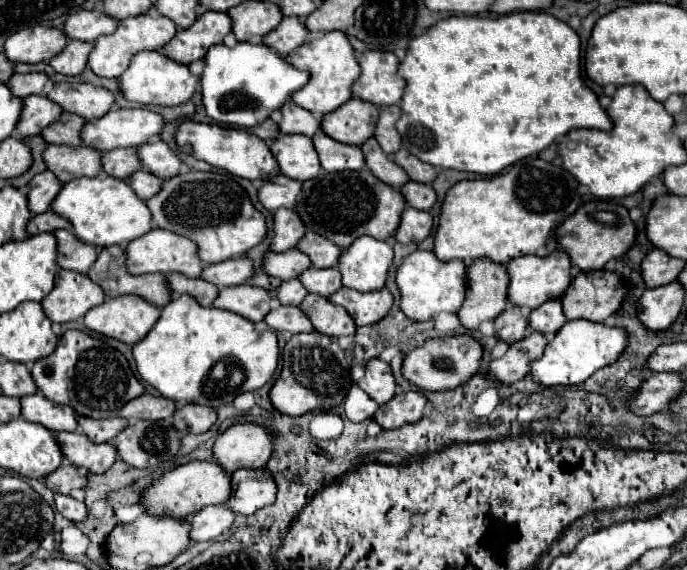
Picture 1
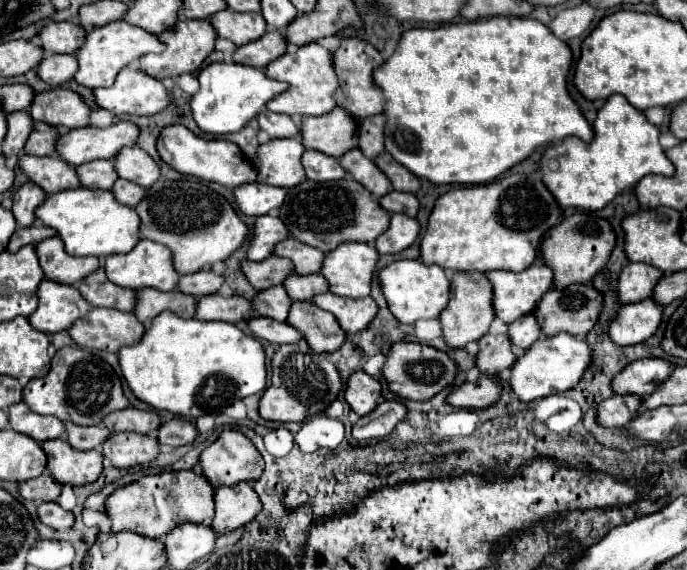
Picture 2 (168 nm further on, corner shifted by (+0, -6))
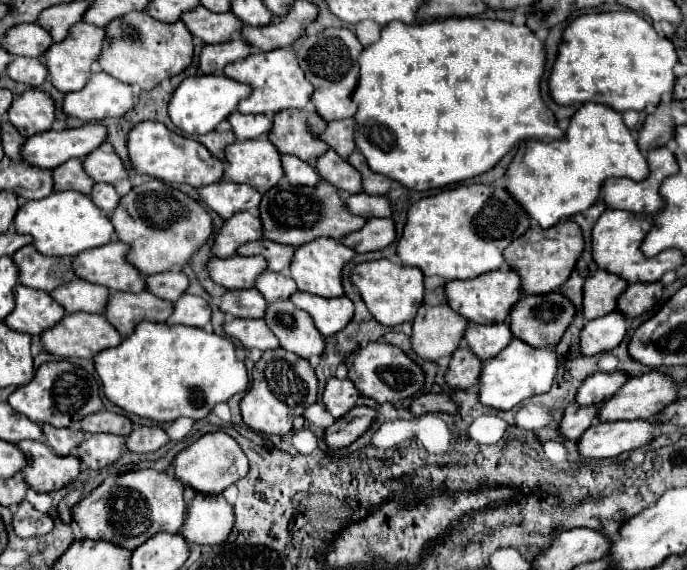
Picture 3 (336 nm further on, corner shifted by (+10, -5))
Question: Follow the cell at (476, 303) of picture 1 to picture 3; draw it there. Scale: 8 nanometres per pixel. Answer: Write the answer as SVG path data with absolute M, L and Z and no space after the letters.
M440 285L426 293L412 327L414 327L414 333L412 333L414 351L428 361L438 361L440 357L452 355L458 349L458 345L462 343L462 337L464 337L464 329L468 327L468 321L464 321L464 317L460 317L460 313L456 313L448 305L448 301L444 297L444 285Z

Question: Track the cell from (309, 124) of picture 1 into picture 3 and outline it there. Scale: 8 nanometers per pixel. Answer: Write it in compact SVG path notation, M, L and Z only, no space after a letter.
M234 111L228 121L232 123L236 139L268 137L268 129L272 129L272 117L268 115L244 115Z

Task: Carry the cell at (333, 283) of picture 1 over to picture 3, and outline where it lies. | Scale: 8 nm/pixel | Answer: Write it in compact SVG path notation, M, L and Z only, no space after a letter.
M264 271L256 279L256 289L264 295L264 299L268 303L290 299L292 293L298 291L296 281L292 281L292 277L282 275L282 273L274 273L274 271Z

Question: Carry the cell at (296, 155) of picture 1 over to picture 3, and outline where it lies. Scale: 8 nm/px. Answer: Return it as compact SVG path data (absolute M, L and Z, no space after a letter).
M268 139L236 141L226 147L224 181L248 183L264 193L284 177L280 151Z

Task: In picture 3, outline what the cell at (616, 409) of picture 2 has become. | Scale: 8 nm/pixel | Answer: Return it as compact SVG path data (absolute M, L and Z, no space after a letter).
M568 405L566 413L564 413L564 419L560 423L560 433L568 439L574 439L578 441L580 439L580 433L584 433L584 429L588 429L594 421L596 421L596 409L598 407L584 407L584 405Z

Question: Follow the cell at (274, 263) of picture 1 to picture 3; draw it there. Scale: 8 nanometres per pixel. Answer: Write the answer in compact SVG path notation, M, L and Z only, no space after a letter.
M234 255L228 259L214 257L208 263L210 277L226 289L250 289L250 287L254 287L256 277L260 273L264 273L266 267L268 267L268 263L260 255L256 255L256 257Z

